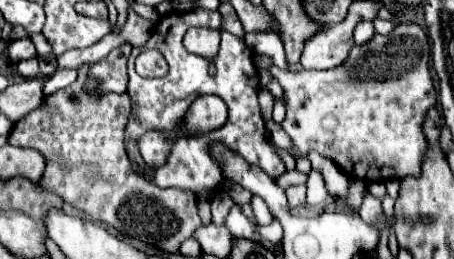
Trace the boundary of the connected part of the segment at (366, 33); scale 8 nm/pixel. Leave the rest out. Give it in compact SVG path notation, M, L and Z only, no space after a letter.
M360 21L354 29L354 41L360 45L360 43L366 43L370 41L374 35L374 27L372 27L372 21Z

